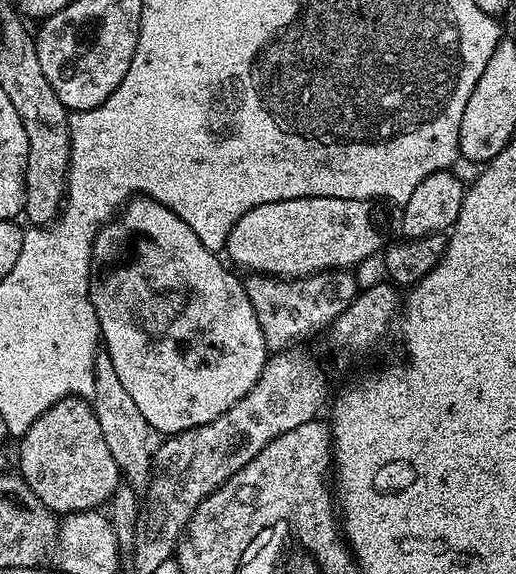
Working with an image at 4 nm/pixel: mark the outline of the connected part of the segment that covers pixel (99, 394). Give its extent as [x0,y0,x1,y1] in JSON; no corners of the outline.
[90,351,154,492]

